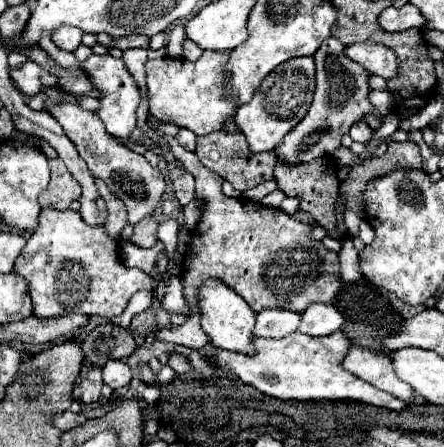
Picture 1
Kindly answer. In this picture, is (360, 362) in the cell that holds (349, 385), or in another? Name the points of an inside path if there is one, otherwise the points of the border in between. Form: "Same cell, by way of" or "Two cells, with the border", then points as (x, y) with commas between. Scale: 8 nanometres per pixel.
Two cells, with the border (351, 342), (351, 348), (348, 349), (347, 356), (343, 360), (343, 368), (362, 379), (362, 381), (367, 381), (376, 389), (390, 393)

